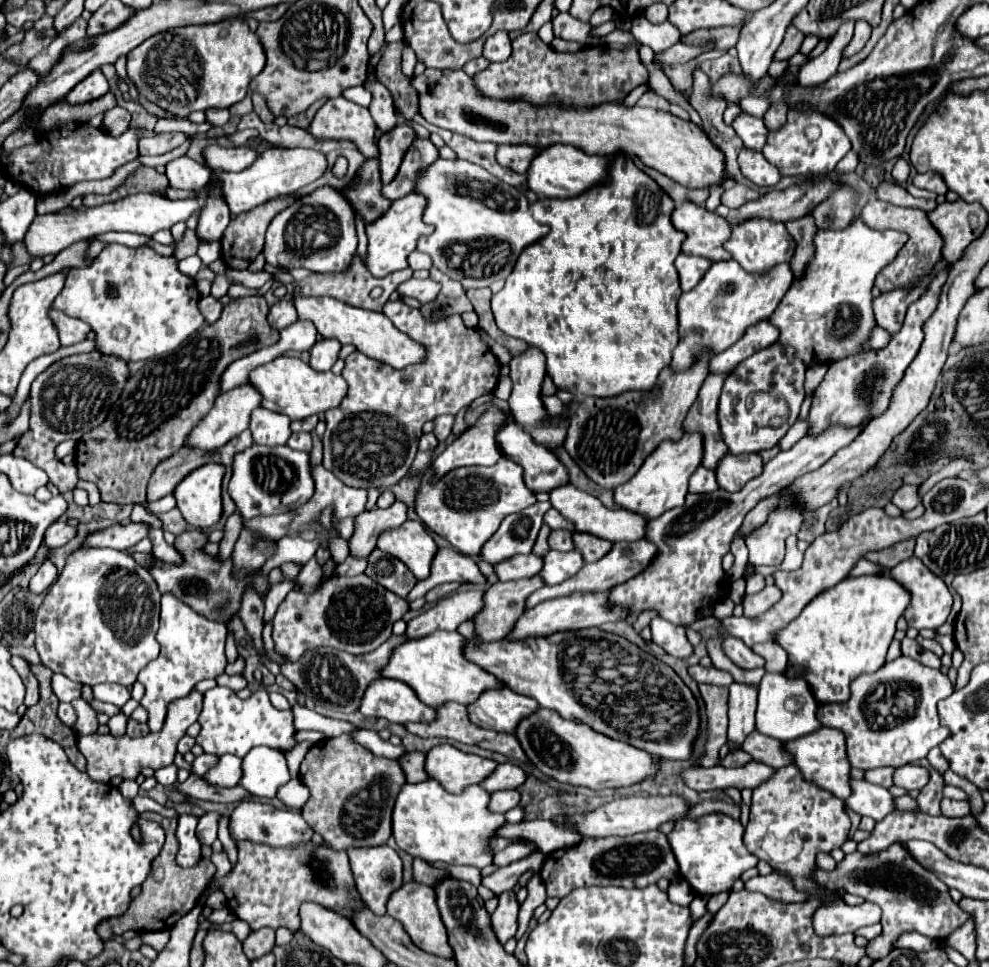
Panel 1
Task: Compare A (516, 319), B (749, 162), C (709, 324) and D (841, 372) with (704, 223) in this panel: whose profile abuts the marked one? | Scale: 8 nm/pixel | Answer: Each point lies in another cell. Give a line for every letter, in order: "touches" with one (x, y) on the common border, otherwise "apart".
A: touches (677, 228)
B: apart
C: touches (721, 260)
D: apart

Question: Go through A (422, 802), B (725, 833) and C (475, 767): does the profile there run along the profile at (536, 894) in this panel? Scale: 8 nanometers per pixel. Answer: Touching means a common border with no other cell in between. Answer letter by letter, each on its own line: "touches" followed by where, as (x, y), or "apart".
A: apart
B: apart
C: apart

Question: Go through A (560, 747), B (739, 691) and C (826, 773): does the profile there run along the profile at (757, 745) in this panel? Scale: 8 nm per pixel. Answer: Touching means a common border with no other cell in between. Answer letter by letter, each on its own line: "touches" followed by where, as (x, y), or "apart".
A: apart
B: touches (746, 737)
C: touches (789, 753)

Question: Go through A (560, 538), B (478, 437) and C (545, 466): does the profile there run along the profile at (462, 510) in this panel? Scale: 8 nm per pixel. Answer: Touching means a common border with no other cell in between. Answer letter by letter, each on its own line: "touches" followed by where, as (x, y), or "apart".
A: apart
B: touches (457, 468)
C: touches (522, 472)

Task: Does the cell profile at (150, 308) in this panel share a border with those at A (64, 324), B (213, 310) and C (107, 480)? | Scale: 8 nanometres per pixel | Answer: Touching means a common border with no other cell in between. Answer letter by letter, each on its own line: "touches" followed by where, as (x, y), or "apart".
A: touches (72, 316)
B: touches (200, 311)
C: touches (192, 334)

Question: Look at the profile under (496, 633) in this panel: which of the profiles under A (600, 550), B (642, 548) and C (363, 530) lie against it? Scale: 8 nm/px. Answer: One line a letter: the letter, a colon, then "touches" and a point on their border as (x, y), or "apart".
A: apart
B: touches (531, 594)
C: apart

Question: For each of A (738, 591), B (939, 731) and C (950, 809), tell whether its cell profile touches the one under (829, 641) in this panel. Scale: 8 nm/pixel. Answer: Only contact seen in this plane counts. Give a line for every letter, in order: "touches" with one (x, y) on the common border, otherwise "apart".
A: apart
B: touches (850, 687)
C: apart

